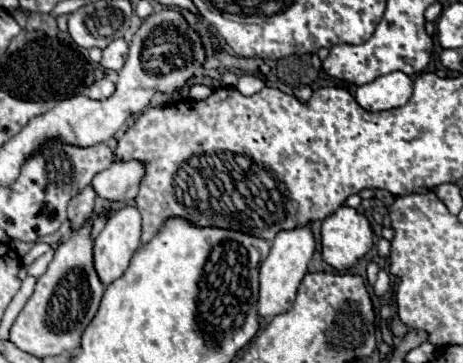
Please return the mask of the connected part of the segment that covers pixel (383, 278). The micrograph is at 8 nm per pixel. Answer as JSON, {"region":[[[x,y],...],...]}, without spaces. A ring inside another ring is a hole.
{"region":[[[380,270],[373,288],[378,297],[385,295],[391,288],[390,275],[386,271]]]}

